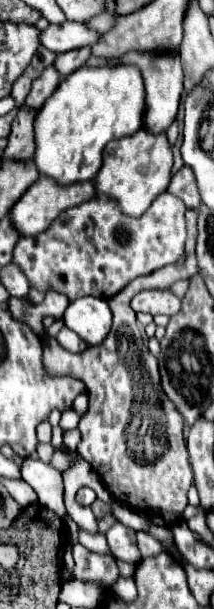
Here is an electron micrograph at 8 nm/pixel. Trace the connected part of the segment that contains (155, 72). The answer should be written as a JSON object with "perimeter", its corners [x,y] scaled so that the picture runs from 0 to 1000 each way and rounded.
{"perimeter":[[[589,85],[561,95],[449,95],[421,92],[402,108],[542,108],[542,105],[626,105],[664,115],[673,141],[682,141],[682,190],[673,207],[701,217],[757,217],[776,213],[832,187],[841,161],[860,151],[860,122],[850,122],[850,102],[841,92],[813,85]]]}

